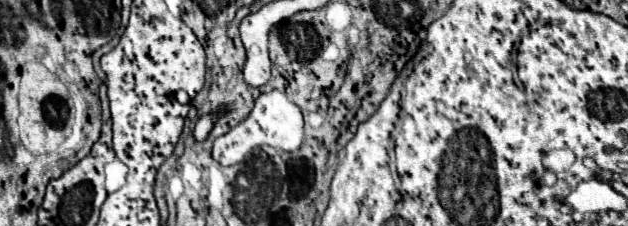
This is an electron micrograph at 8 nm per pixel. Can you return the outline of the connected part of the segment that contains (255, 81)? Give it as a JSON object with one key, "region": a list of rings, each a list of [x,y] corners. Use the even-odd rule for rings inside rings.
{"region":[[[248,55],[244,63],[244,81],[250,87],[262,87],[270,79],[270,59],[260,59],[266,55]]]}

